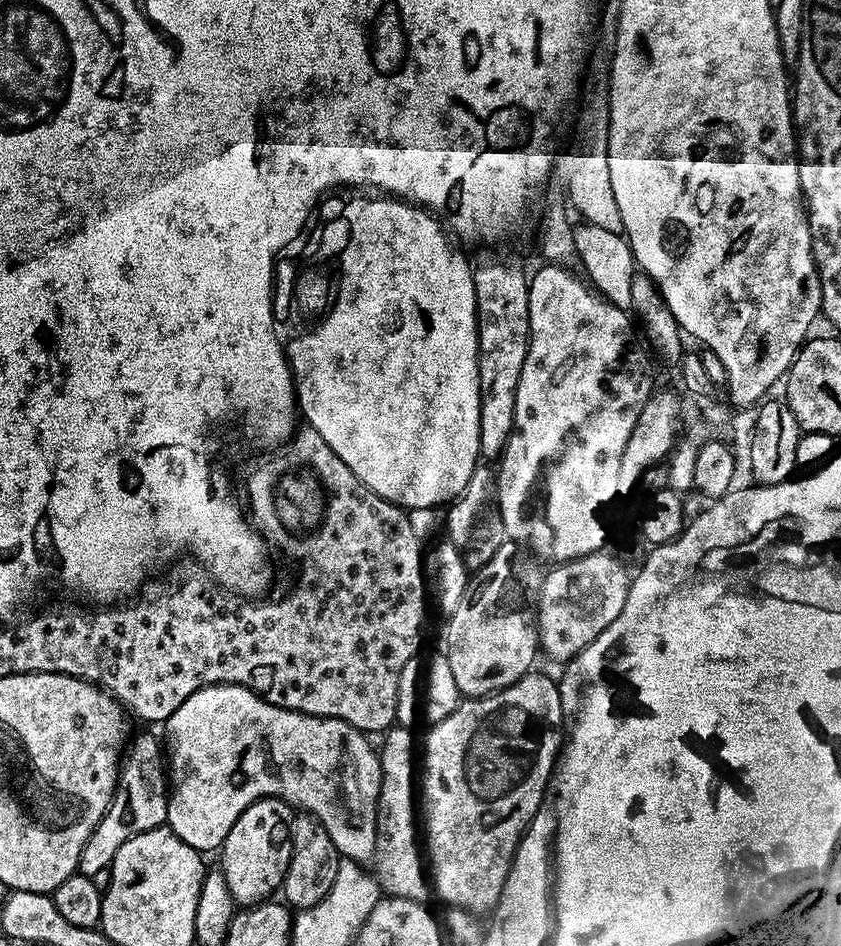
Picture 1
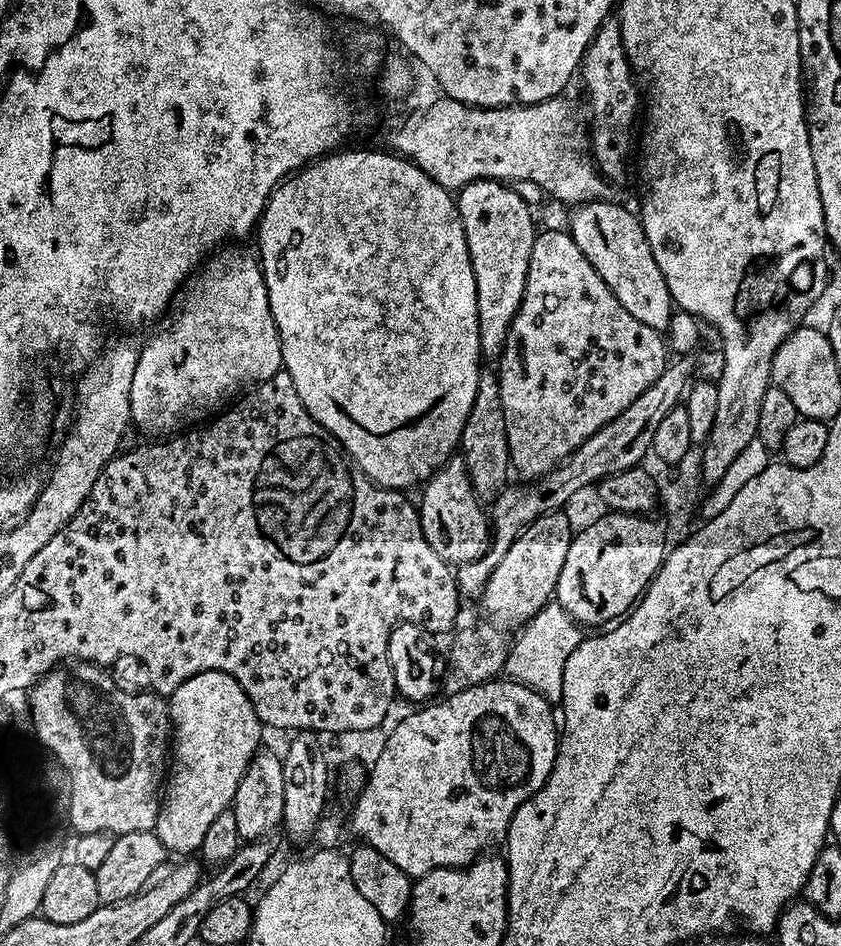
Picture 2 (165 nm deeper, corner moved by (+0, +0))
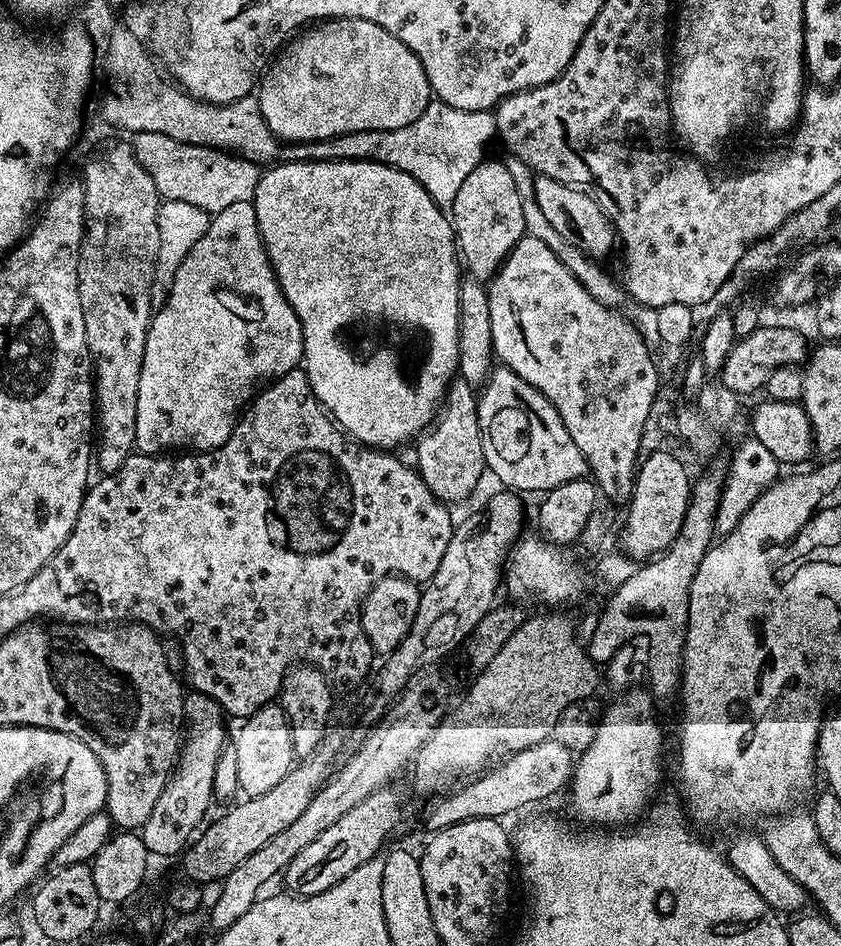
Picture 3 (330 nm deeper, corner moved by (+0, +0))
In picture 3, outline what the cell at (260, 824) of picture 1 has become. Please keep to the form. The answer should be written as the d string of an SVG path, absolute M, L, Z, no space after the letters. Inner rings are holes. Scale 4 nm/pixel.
M273 702L258 710L253 716L247 717L241 724L244 725L237 730L234 741L238 754L240 792L248 798L261 796L266 794L266 790L278 786L278 782L282 782L282 778L286 778L286 774L294 766L288 718L279 703Z

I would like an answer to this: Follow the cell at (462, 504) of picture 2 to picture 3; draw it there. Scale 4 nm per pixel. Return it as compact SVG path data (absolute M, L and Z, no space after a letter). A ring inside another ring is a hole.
M453 379L434 423L415 441L415 467L439 500L453 502L466 499L479 486L480 479L486 476L477 399L477 389L471 388L465 380Z

